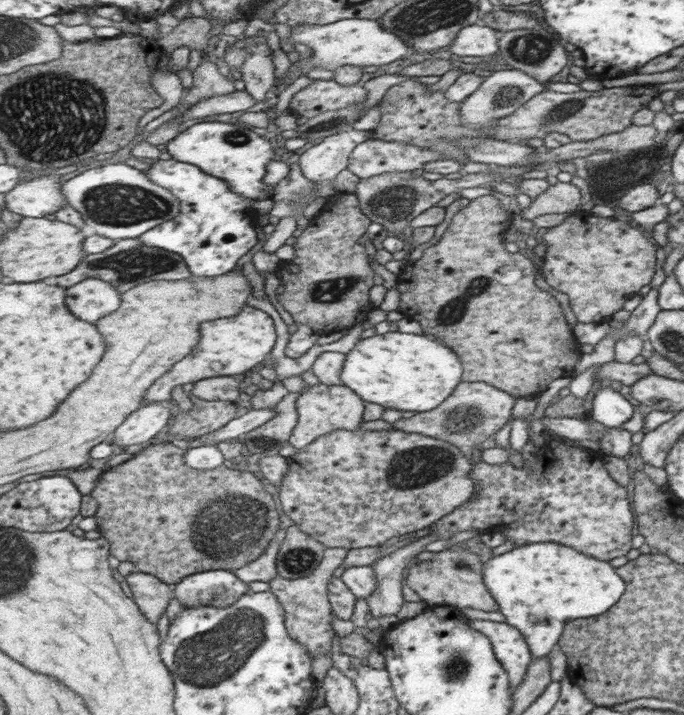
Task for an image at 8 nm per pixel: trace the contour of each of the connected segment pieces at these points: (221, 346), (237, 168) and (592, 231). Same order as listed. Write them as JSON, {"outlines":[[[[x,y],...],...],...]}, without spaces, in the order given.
{"outlines":[[[[245,306],[238,315],[231,318],[219,318],[215,322],[203,324],[203,340],[199,342],[199,348],[191,352],[181,362],[176,363],[170,372],[163,375],[161,379],[146,393],[143,406],[153,402],[168,402],[171,399],[171,392],[189,383],[197,383],[207,378],[217,376],[235,376],[249,371],[255,365],[263,364],[267,357],[267,352],[271,351],[275,342],[274,325],[271,318],[262,309]]],[[[218,121],[196,123],[177,134],[166,145],[166,150],[169,150],[169,154],[175,160],[195,164],[203,169],[203,172],[227,181],[230,188],[239,196],[245,196],[251,200],[267,196],[269,185],[264,179],[266,167],[273,158],[273,148],[267,140],[259,138],[255,131],[245,130],[245,126],[235,126],[235,124]]],[[[569,216],[558,225],[546,228],[542,235],[543,244],[547,244],[541,258],[541,276],[544,281],[557,292],[567,294],[570,306],[577,322],[587,324],[600,323],[601,318],[611,316],[613,312],[621,309],[621,304],[635,294],[641,286],[649,284],[655,272],[655,246],[639,232],[635,226],[621,222],[612,217]]]]}

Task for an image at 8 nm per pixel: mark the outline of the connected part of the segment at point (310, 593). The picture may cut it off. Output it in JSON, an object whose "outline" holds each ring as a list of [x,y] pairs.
{"outline":[[[324,547],[321,560],[311,576],[296,579],[275,576],[268,582],[268,591],[275,594],[277,603],[285,610],[285,626],[289,635],[303,644],[311,655],[311,659],[319,655],[330,656],[329,652],[325,652],[325,650],[329,650],[329,638],[331,638],[330,607],[327,603],[326,586],[333,570],[342,564],[347,551],[348,549],[341,547]]]}

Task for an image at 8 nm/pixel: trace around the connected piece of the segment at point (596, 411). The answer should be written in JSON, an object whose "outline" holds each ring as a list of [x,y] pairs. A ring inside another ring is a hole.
{"outline":[[[610,388],[598,389],[591,400],[592,420],[595,420],[605,428],[620,426],[633,416],[633,407],[627,402],[619,392]]]}

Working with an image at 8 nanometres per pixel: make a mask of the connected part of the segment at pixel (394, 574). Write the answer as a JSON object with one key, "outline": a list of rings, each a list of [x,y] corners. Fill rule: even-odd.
{"outline":[[[433,533],[412,538],[411,543],[384,557],[379,556],[379,559],[371,564],[375,573],[375,590],[365,600],[372,623],[379,616],[395,615],[400,610],[404,601],[401,587],[404,583],[406,564],[419,552],[425,552],[425,546],[433,540],[437,540]]]}

